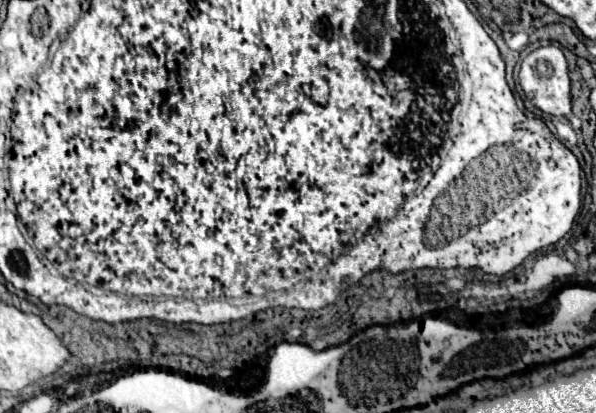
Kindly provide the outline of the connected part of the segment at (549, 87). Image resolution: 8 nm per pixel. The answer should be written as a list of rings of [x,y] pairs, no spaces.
[[[545,45],[531,51],[519,69],[519,85],[525,97],[547,115],[569,115],[571,113],[571,89],[569,89],[569,69],[563,51],[557,45]]]

